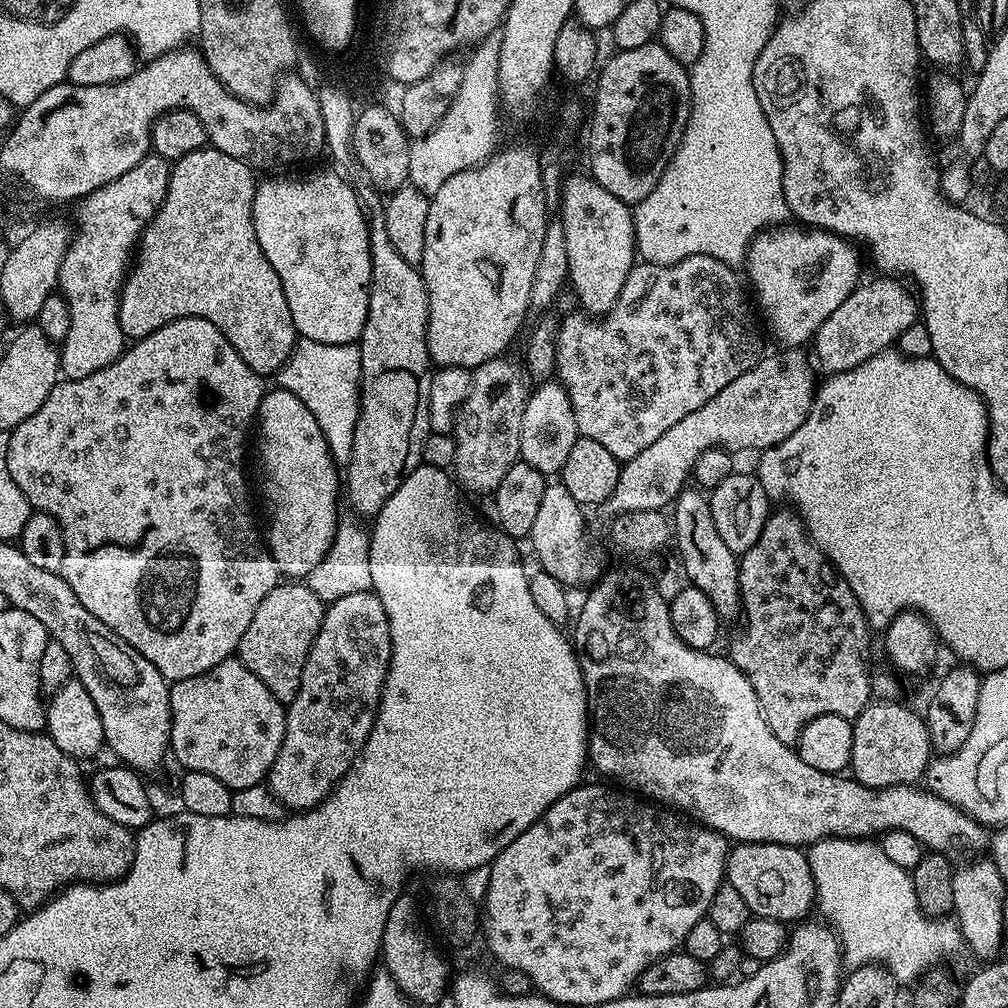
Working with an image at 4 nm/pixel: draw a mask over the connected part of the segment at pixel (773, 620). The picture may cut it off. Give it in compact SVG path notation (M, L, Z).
M788 506L777 508L780 509L777 512L775 509L762 526L761 536L754 542L754 546L750 546L739 557L738 586L740 587L740 606L744 625L741 626L740 633L732 640L730 659L734 666L738 666L738 670L742 670L742 674L746 674L750 686L754 686L754 694L758 694L758 706L766 718L766 726L770 726L771 732L774 733L774 738L778 738L778 742L783 744L795 746L800 740L804 727L814 722L814 718L822 718L822 714L838 714L842 718L853 721L858 714L862 714L862 710L873 699L874 680L871 675L868 677L868 664L864 661L868 656L870 625L868 619L864 617L864 607L858 602L854 590L850 590L850 586L836 571L823 550L817 544L812 543L808 536L808 529L804 527L804 522L800 518L800 513Z

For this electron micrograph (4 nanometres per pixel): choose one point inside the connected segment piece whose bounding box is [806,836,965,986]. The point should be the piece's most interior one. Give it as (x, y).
(870, 903)

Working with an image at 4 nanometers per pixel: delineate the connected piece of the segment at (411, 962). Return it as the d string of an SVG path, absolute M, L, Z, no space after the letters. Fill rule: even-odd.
M402 894L390 906L390 914L386 918L384 927L384 943L382 945L382 964L388 975L394 978L394 982L402 989L409 1000L415 1000L417 1005L432 1004L444 992L444 987L448 984L448 964L444 961L444 956L440 953L438 945L432 941L432 936L428 933L428 928L424 925L424 920L420 917L420 908L416 905L416 900L409 894Z

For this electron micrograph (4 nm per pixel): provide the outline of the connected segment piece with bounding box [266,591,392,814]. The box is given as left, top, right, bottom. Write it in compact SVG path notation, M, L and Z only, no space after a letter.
M359 592L358 594L346 594L346 598L338 598L331 601L324 609L324 617L322 618L322 626L318 630L318 634L312 643L310 654L306 658L306 666L302 670L302 678L298 686L298 694L293 698L292 703L287 705L286 715L284 718L284 737L282 738L282 746L278 750L278 758L274 758L272 769L268 771L266 777L267 787L272 789L272 793L280 801L285 809L291 810L296 814L303 814L309 808L318 807L327 796L335 789L336 783L340 781L350 770L350 766L356 761L364 744L368 740L368 735L372 729L372 723L376 721L376 709L380 706L380 695L384 689L386 682L386 674L388 673L388 663L392 657L392 644L388 641L388 618L386 610L382 606L382 602L376 597L375 592Z

